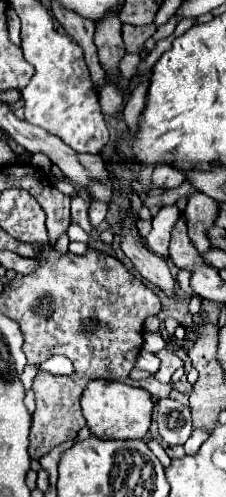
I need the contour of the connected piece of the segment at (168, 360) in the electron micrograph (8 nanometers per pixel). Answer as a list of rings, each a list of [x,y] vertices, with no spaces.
[[[168,348],[156,352],[156,356],[160,358],[160,370],[154,374],[154,378],[158,378],[160,382],[170,382],[170,376],[182,366],[182,360]]]

